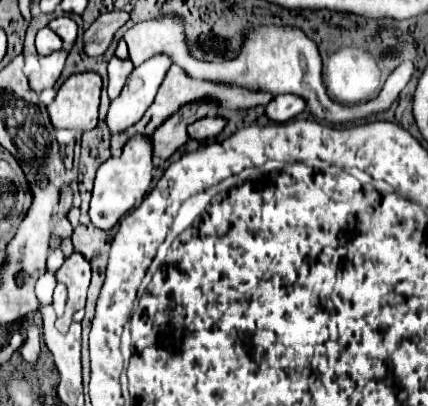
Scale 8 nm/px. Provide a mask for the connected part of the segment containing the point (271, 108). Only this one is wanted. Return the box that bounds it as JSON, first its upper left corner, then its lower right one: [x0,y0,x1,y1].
[266,95,304,123]

